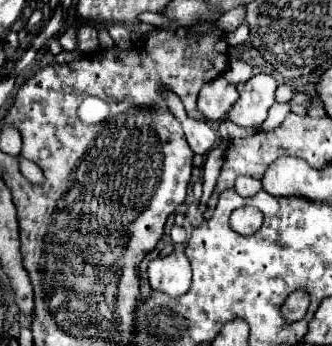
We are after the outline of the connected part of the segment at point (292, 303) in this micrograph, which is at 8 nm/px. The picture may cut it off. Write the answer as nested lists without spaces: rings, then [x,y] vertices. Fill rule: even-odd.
[[[297,290],[285,300],[283,318],[287,322],[297,322],[297,320],[301,320],[305,316],[307,308],[309,308],[309,294],[305,290]]]

